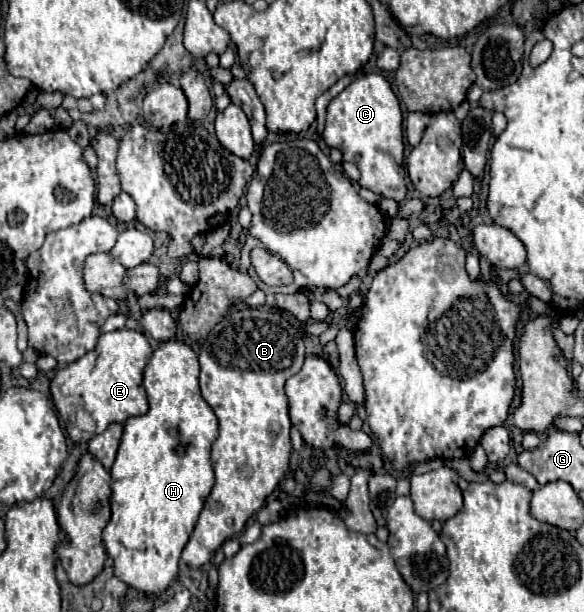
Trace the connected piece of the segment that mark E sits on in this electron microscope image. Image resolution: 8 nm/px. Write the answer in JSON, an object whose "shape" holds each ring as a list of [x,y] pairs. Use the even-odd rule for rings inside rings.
{"shape":[[[122,328],[122,330],[114,330],[114,332],[106,332],[106,334],[102,334],[102,336],[100,336],[100,340],[98,340],[98,346],[96,346],[92,352],[86,352],[80,360],[76,360],[76,362],[68,364],[64,370],[58,370],[58,372],[56,372],[56,376],[54,376],[54,378],[52,378],[52,382],[50,382],[50,394],[52,394],[52,402],[54,402],[54,406],[56,406],[58,414],[60,414],[60,418],[62,418],[62,420],[64,420],[64,424],[66,424],[66,432],[68,432],[68,436],[70,436],[70,440],[72,440],[72,442],[76,442],[76,444],[90,442],[90,440],[92,440],[92,436],[94,436],[94,434],[104,432],[108,424],[112,424],[112,422],[126,422],[126,420],[128,420],[128,418],[132,418],[132,416],[140,416],[140,414],[146,414],[146,412],[148,412],[148,400],[146,400],[144,386],[142,386],[142,372],[144,372],[144,368],[146,368],[146,364],[148,364],[150,356],[152,356],[152,348],[150,348],[148,338],[146,338],[142,332],[138,332],[138,330]],[[80,408],[82,408],[84,412],[88,412],[88,414],[94,418],[94,422],[96,422],[96,432],[94,432],[94,434],[82,432],[82,430],[78,428],[78,424],[76,424],[76,414],[78,414],[78,410],[80,410]]]}

